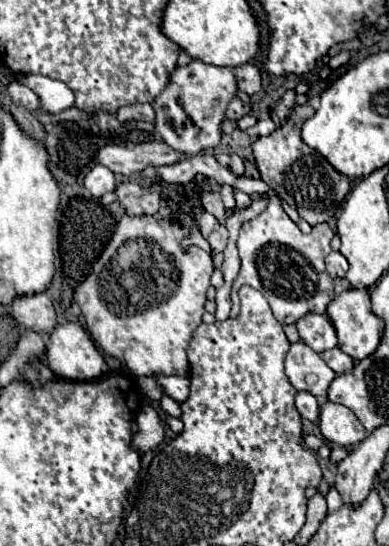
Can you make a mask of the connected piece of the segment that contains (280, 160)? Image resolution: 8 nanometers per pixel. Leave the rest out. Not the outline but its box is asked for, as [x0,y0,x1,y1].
[253,105,351,225]

